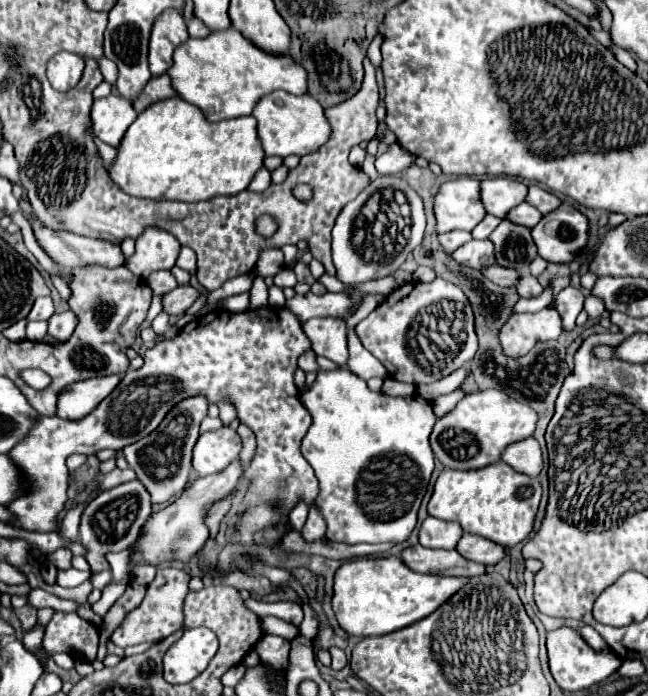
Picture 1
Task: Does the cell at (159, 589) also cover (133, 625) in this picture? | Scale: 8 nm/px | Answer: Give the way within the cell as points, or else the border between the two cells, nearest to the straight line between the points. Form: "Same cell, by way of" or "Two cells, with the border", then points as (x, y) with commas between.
Same cell, by way of (146, 609)

